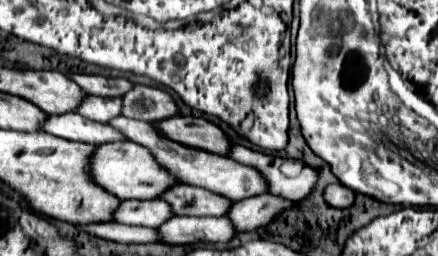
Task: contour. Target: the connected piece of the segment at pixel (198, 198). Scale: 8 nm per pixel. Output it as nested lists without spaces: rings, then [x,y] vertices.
[[[184,184],[170,186],[160,198],[172,208],[176,216],[224,216],[224,210],[228,210],[230,202],[220,198],[220,194]]]

